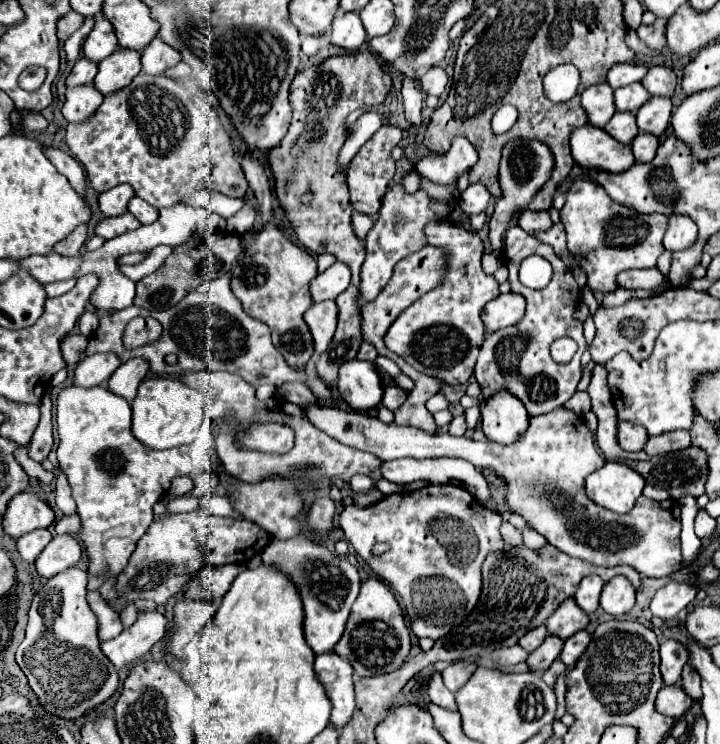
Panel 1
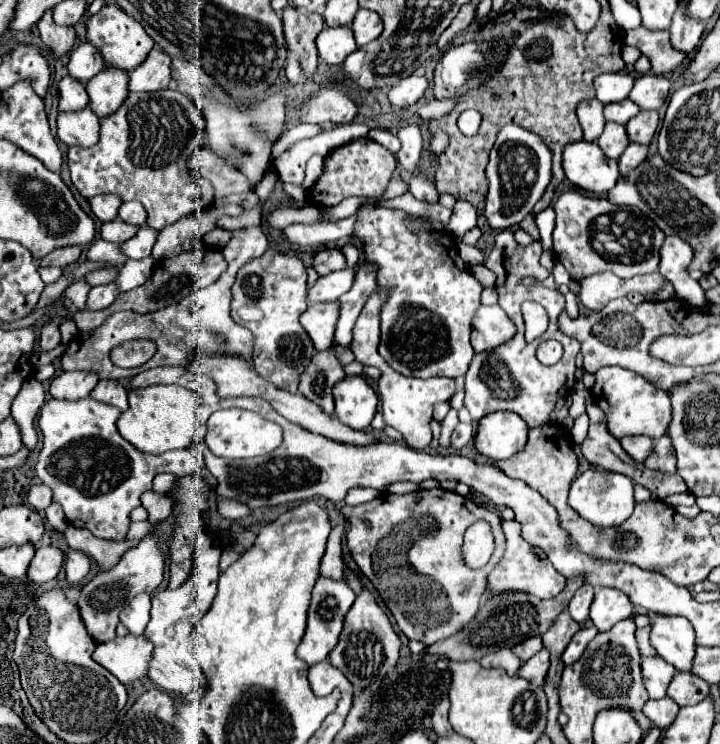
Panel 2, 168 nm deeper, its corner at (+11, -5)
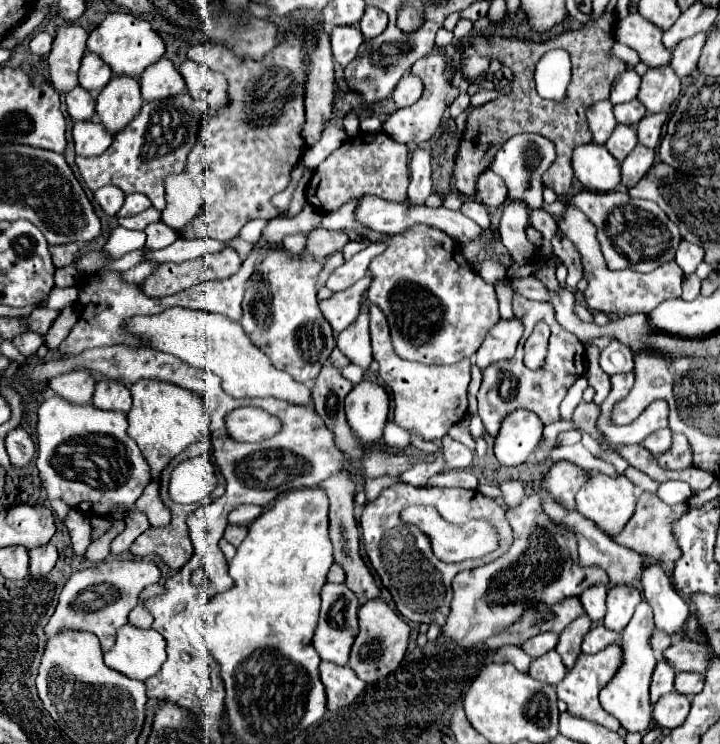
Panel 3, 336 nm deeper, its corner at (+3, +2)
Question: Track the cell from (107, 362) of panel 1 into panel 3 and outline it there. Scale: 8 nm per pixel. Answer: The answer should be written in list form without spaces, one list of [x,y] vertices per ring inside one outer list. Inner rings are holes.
[[[71,370],[67,374],[59,374],[49,382],[51,390],[59,394],[61,398],[67,398],[73,404],[89,404],[93,390],[95,390],[95,378],[89,370]]]

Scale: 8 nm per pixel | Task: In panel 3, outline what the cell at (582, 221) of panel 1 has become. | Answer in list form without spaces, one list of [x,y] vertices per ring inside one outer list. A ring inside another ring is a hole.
[[[583,190],[575,196],[569,196],[567,200],[557,200],[553,204],[547,204],[545,208],[553,214],[555,212],[565,214],[571,206],[579,208],[597,228],[597,240],[601,242],[601,252],[605,256],[609,270],[631,268],[635,272],[651,272],[657,266],[671,262],[681,242],[681,234],[677,226],[667,218],[667,214],[661,208],[657,208],[649,200],[637,200],[621,192]]]

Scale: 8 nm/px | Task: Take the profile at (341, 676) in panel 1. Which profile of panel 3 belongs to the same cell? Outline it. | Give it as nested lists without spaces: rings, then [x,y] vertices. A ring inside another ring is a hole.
[[[321,662],[319,666],[321,682],[327,692],[327,708],[337,712],[349,706],[365,688],[365,682],[349,666],[339,666],[333,662]]]

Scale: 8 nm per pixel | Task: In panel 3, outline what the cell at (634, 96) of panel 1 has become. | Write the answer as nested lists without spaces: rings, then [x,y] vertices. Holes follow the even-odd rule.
[[[635,98],[635,100],[629,100],[629,102],[625,102],[625,104],[613,106],[613,112],[615,112],[615,118],[617,118],[619,124],[635,126],[635,124],[647,114],[647,108]]]

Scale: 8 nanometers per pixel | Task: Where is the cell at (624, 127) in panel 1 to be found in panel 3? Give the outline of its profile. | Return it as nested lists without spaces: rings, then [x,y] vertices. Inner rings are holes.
[[[617,124],[605,146],[617,160],[625,160],[627,154],[635,148],[635,144],[637,144],[635,128],[629,124]]]

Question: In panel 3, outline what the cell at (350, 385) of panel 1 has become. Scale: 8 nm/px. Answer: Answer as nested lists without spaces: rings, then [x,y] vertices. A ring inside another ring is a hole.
[[[367,380],[355,384],[345,398],[345,414],[361,442],[377,442],[383,436],[383,426],[389,414],[387,390]]]

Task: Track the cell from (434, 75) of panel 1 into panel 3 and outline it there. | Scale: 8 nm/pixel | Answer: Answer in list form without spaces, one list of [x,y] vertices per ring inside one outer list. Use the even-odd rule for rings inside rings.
[[[407,74],[399,84],[397,84],[397,90],[393,92],[393,100],[397,102],[397,106],[411,106],[413,102],[419,100],[423,92],[423,86],[421,86],[421,78],[417,78],[415,74]]]

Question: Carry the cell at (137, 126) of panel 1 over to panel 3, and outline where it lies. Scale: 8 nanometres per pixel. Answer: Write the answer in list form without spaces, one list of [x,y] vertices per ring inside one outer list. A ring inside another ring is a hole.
[[[187,92],[165,100],[143,102],[139,114],[113,136],[113,144],[103,154],[75,158],[87,188],[95,192],[107,184],[113,184],[119,186],[125,194],[139,192],[153,202],[155,210],[163,212],[167,206],[165,178],[185,172],[187,156],[197,142],[203,118],[205,112],[193,106],[193,98],[189,98]]]

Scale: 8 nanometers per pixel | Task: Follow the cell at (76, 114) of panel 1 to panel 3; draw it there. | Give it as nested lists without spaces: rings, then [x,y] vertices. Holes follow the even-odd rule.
[[[87,120],[73,124],[73,140],[77,154],[97,156],[111,146],[113,136],[107,132],[105,126],[101,126],[99,120]]]

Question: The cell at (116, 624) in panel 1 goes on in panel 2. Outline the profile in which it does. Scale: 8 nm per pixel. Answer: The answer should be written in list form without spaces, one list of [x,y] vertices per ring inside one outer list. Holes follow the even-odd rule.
[[[69,551],[65,555],[65,573],[67,579],[75,585],[75,589],[81,587],[81,581],[87,577],[89,571],[91,571],[91,559],[85,553]]]

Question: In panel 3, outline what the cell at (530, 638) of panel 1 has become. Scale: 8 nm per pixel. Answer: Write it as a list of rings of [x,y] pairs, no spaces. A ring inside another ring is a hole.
[[[545,632],[545,634],[537,634],[533,638],[529,638],[525,644],[523,644],[523,650],[531,656],[531,658],[539,658],[543,656],[545,652],[553,650],[555,644],[557,644],[557,634],[553,632]]]

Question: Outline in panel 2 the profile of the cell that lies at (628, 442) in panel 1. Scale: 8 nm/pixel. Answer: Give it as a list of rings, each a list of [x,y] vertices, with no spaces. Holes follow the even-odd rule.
[[[625,437],[621,439],[621,447],[635,459],[635,461],[645,461],[649,453],[653,451],[653,439],[649,437]]]

